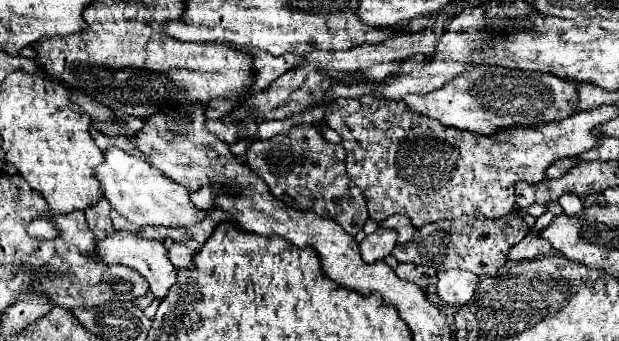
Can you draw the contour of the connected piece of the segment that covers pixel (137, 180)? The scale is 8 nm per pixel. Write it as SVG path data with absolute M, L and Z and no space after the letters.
M111 147L105 151L105 161L95 171L111 207L139 227L145 227L145 225L191 227L207 217L207 211L197 209L191 203L187 187L173 183L173 179L161 175L161 171L153 169L145 159L133 157L117 147Z

